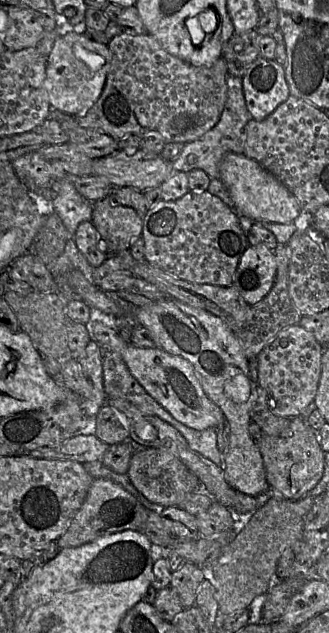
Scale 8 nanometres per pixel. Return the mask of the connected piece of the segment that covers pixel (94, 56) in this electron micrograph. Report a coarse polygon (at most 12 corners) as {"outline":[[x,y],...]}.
{"outline":[[82,31],[58,37],[44,87],[52,110],[85,115],[111,65]]}

